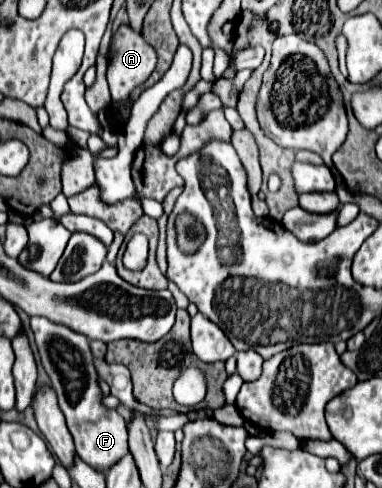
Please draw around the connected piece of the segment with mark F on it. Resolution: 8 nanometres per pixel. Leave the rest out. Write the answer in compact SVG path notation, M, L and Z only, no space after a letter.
M39 316L31 318L31 328L35 334L43 368L51 378L53 390L57 392L59 408L75 440L77 456L85 464L95 468L97 472L105 472L109 466L119 462L129 452L127 428L125 428L123 418L115 410L109 410L101 404L101 390L97 386L97 370L93 366L93 356L91 356L87 338L79 332L69 330L63 324L55 324Z

